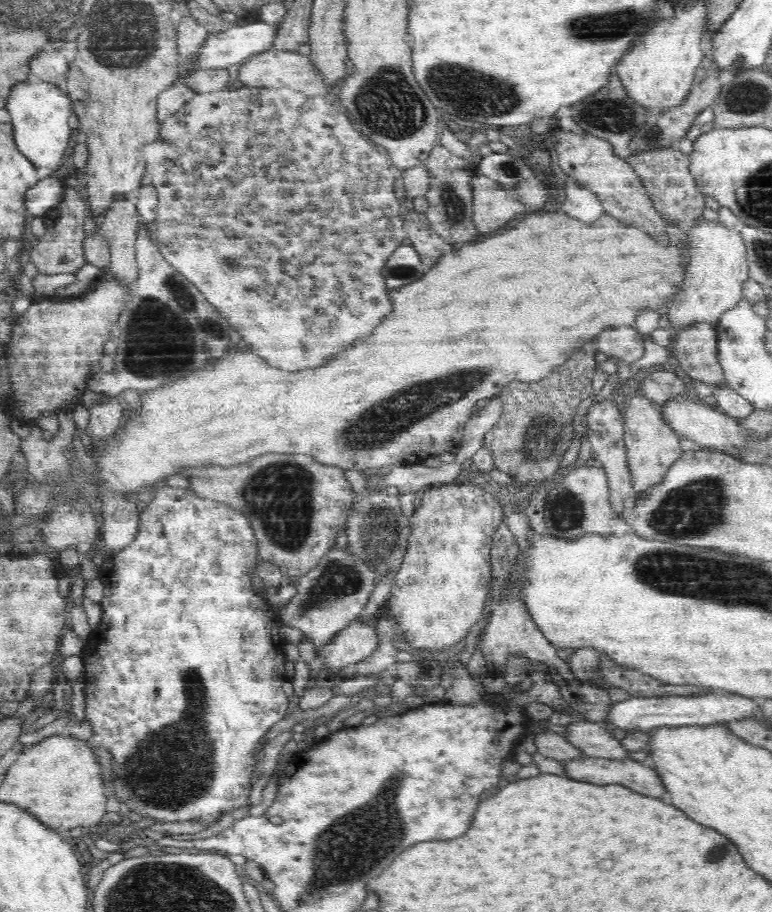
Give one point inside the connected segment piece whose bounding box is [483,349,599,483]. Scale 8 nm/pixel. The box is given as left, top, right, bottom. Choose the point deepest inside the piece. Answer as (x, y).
(538, 422)

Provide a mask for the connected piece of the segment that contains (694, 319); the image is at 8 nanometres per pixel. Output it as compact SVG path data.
M701 218L688 229L690 237L690 266L686 284L671 301L667 312L669 323L676 332L690 324L705 323L715 327L717 320L743 299L742 285L749 278L747 248L737 228L727 229L720 220Z

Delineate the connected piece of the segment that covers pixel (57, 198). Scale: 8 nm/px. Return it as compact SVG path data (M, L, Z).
M57 177L40 179L26 192L26 207L28 213L35 217L46 214L50 208L60 204L64 198L64 184Z

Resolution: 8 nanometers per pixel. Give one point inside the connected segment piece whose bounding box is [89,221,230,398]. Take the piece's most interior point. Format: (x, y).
(167, 329)

